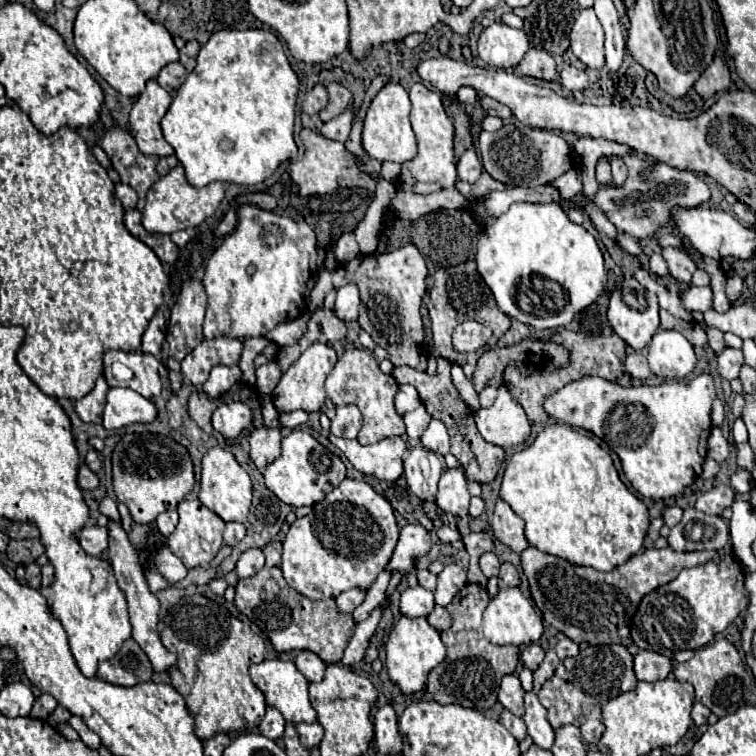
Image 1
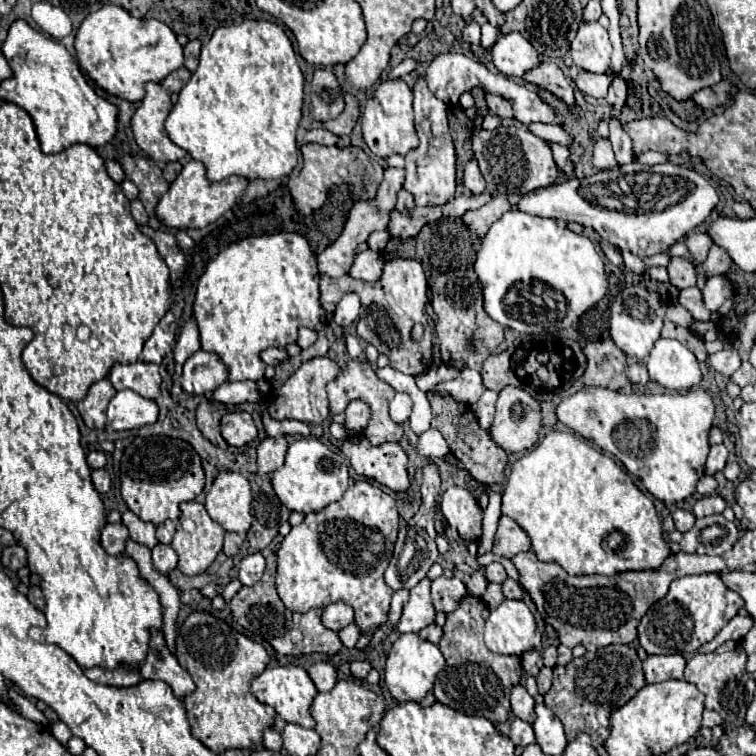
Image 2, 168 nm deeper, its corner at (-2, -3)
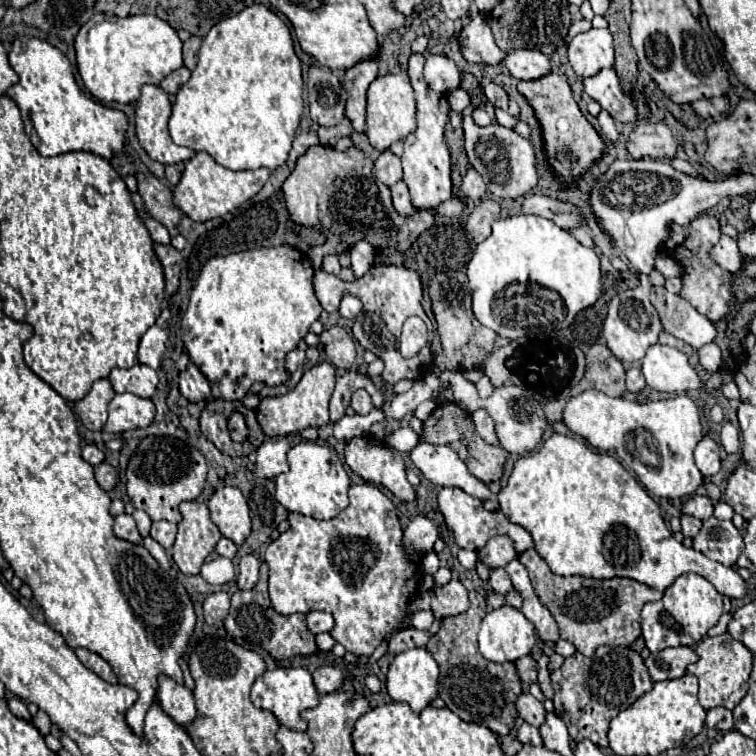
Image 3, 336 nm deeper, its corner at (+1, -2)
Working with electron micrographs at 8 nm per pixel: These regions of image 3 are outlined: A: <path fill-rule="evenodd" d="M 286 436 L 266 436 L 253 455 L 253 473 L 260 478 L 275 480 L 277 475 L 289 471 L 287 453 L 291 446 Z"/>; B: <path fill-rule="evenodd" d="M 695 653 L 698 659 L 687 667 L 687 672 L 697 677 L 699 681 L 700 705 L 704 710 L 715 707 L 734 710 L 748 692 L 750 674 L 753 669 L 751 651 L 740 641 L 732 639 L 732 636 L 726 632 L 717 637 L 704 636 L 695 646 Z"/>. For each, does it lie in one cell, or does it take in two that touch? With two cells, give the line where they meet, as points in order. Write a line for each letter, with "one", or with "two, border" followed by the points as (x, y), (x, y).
A: one
B: one

